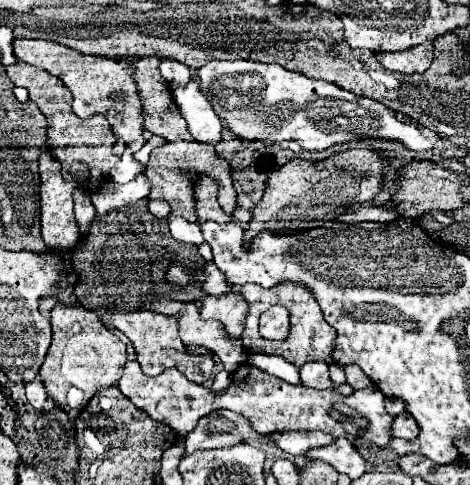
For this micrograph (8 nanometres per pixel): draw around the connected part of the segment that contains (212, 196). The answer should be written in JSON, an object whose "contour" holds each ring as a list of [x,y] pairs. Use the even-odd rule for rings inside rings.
{"contour":[[[184,172],[186,178],[192,180],[194,184],[194,198],[196,198],[196,216],[198,224],[214,220],[218,224],[228,224],[232,222],[232,216],[226,214],[218,206],[218,180],[206,176],[206,174],[196,174],[196,172]]]}

